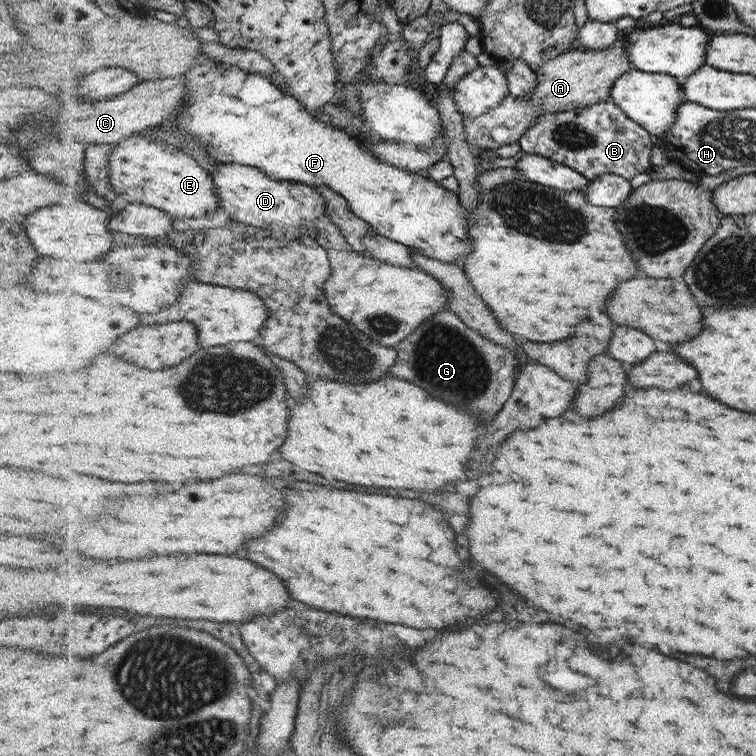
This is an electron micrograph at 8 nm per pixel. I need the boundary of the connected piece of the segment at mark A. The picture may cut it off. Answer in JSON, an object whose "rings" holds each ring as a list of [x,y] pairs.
{"rings":[[[616,40],[606,50],[576,50],[566,51],[553,59],[550,59],[538,67],[538,84],[534,91],[527,96],[511,95],[500,101],[500,106],[478,117],[463,117],[464,136],[471,148],[497,149],[506,144],[517,142],[527,132],[534,120],[542,114],[552,112],[565,112],[606,102],[612,96],[612,83],[620,75],[630,71],[632,64],[628,62],[626,42]]]}

